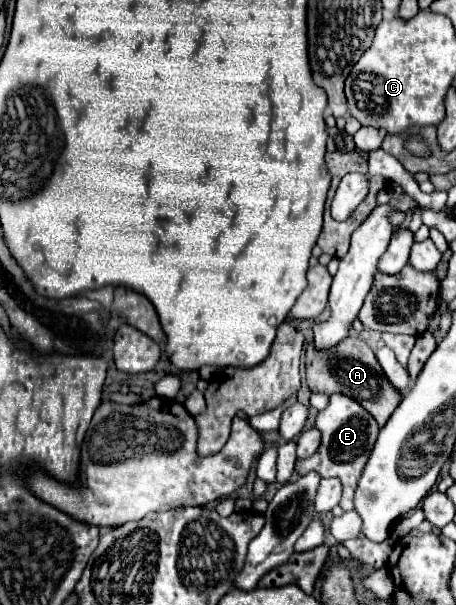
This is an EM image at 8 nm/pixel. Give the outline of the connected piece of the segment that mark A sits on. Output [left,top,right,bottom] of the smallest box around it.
[306,334,402,428]

